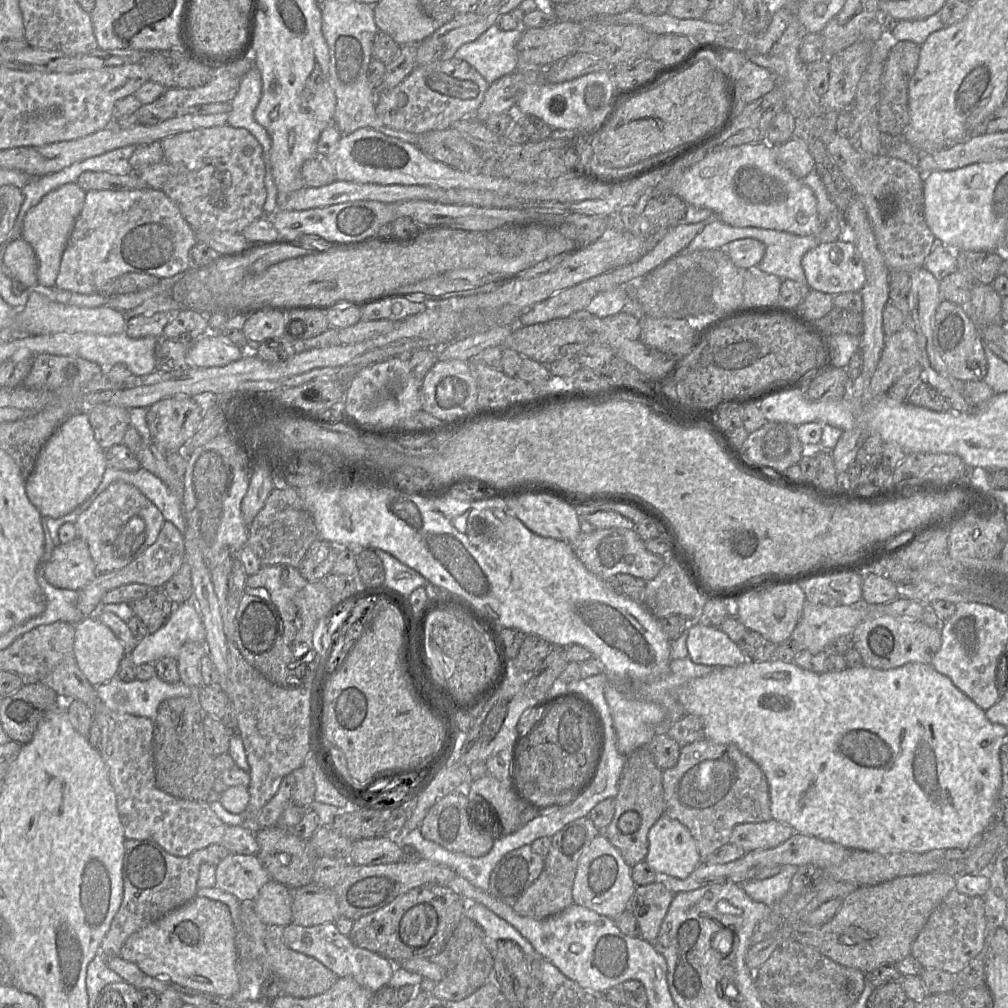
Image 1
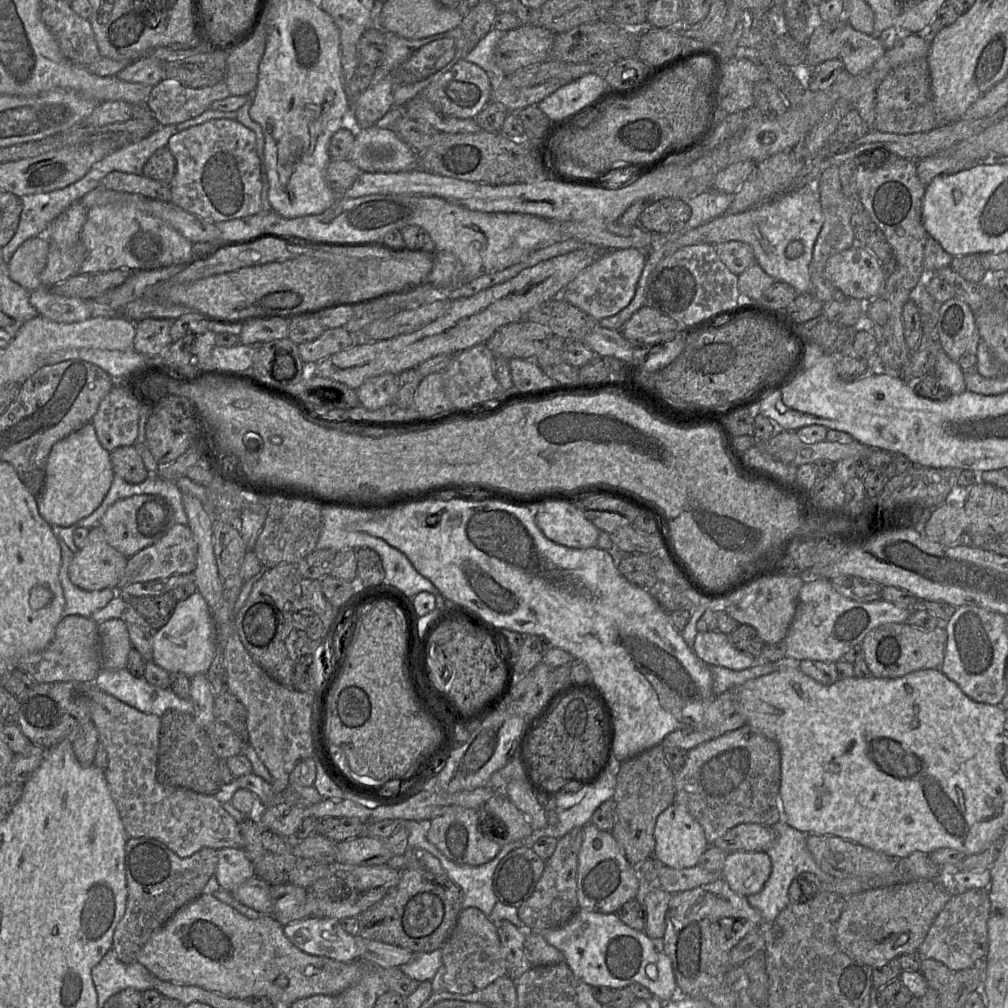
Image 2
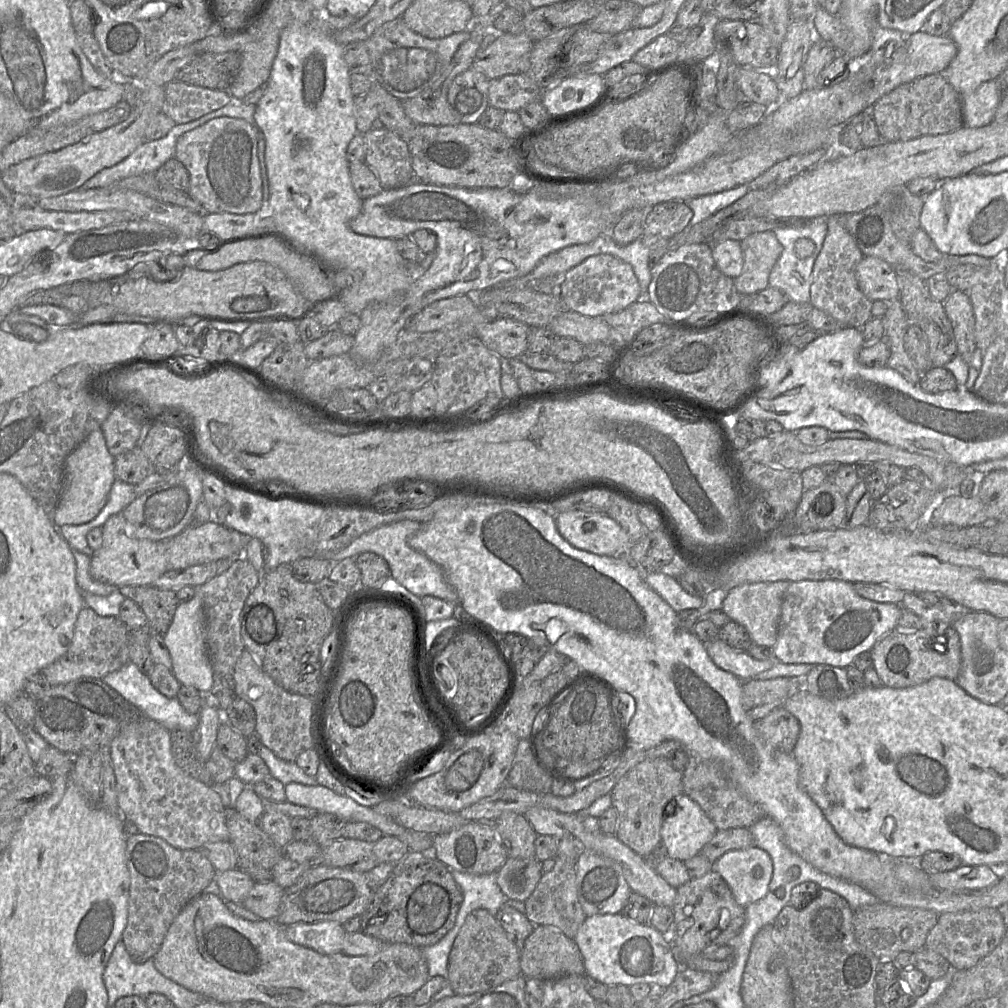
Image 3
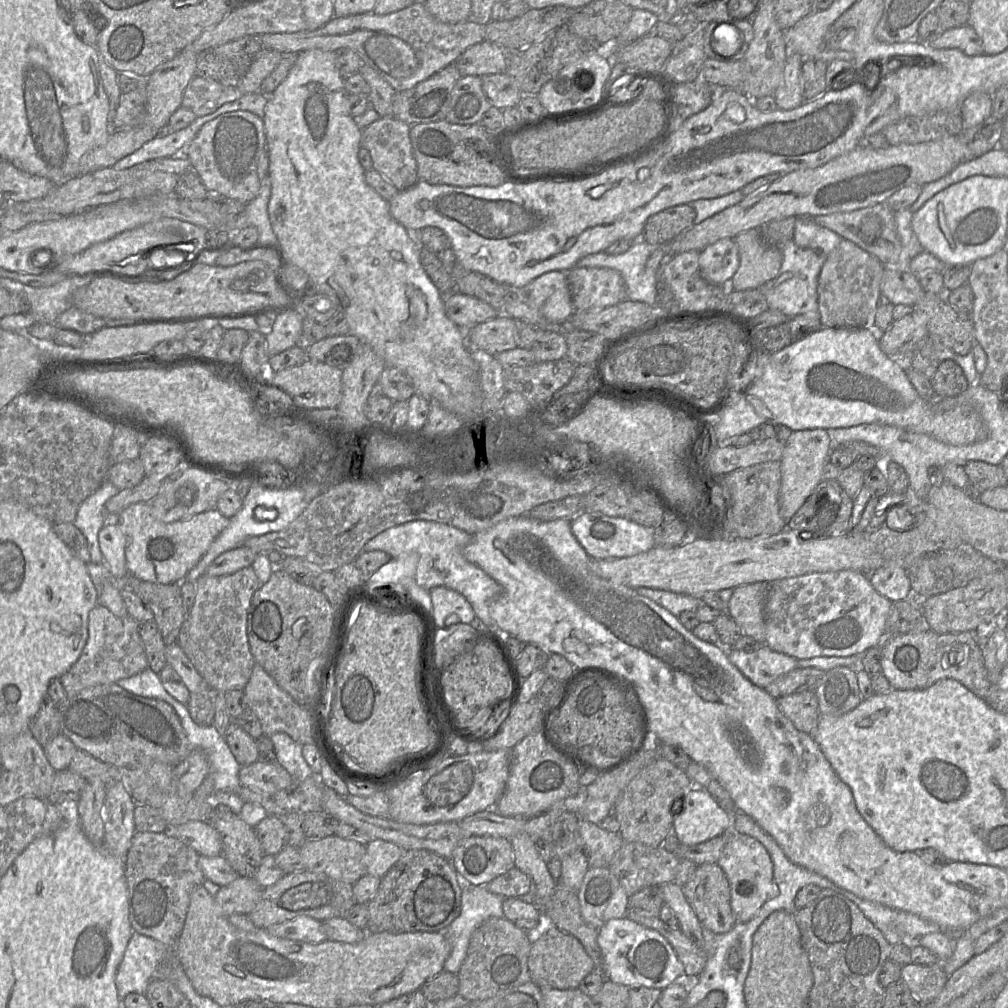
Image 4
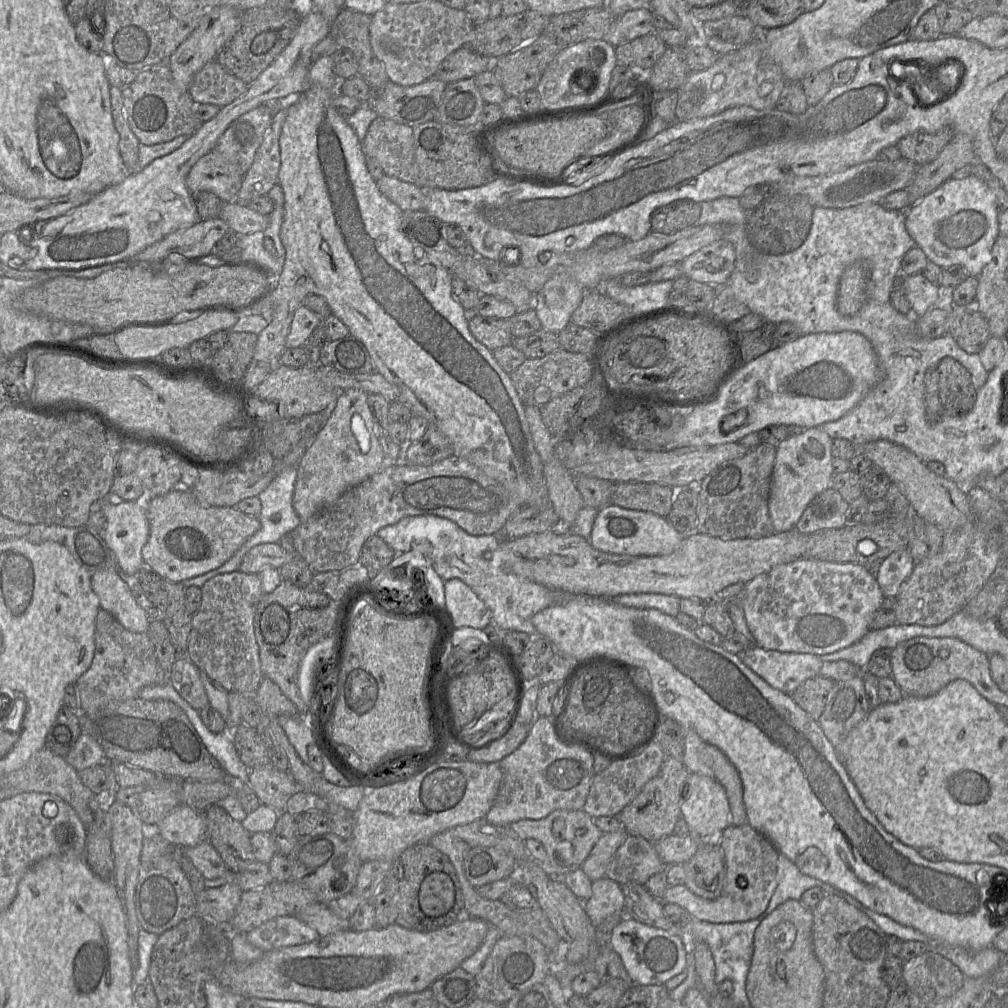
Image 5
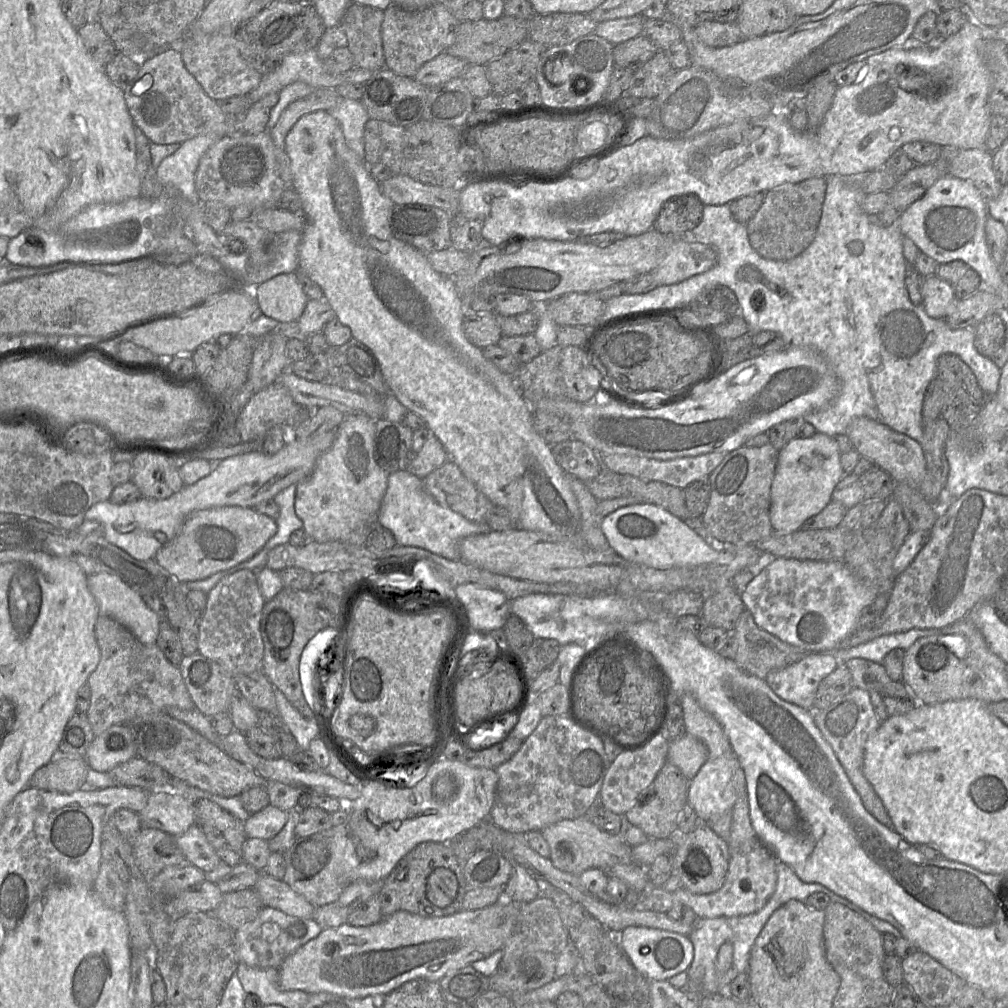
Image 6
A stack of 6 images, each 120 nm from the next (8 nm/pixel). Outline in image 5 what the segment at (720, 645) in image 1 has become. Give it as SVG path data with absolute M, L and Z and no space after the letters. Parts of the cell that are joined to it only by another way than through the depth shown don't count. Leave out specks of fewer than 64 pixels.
M753 645L741 655L741 660L772 688L791 695L802 683L819 674L821 666L823 665L820 656L821 655L808 653L766 650Z

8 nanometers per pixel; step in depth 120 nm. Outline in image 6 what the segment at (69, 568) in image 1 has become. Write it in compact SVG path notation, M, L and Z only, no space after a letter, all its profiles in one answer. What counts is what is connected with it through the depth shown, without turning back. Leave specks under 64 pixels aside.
M223 506L198 510L185 519L177 536L158 550L154 559L180 583L203 580L250 559L276 532L276 521L254 508Z

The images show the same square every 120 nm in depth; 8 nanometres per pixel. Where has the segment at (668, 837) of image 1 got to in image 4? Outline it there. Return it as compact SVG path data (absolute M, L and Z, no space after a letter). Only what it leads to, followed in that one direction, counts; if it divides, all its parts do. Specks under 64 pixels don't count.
M690 787L682 796L675 813L673 831L680 845L694 846L731 832L733 816L722 809L717 801L701 787Z

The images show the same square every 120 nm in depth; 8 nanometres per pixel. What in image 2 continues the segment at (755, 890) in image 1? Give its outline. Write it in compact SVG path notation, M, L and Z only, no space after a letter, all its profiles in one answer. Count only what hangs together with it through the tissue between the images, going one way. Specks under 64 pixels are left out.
M780 819L772 828L775 838L766 850L771 860L771 874L760 892L746 897L748 903L760 912L764 925L773 922L779 913L790 904L789 887L800 874L812 873L822 884L830 883L835 878L823 872L814 861L807 848L807 834L792 828L783 819Z

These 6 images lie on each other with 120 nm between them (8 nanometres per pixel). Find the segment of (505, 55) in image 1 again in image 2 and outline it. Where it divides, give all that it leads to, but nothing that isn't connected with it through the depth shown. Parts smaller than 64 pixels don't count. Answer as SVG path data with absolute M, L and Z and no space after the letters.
M492 28L487 35L483 37L477 43L477 45L463 57L464 60L479 66L490 75L491 92L493 78L502 78L508 76L502 74L495 63L495 47L505 33L506 32Z

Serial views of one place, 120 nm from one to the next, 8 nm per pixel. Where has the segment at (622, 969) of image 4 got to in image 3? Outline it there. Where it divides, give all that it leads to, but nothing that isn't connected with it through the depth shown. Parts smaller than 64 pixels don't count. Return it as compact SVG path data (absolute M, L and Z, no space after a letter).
M619 914L586 917L574 942L584 961L585 975L607 986L645 983L660 989L668 987L681 969L668 937L647 923Z

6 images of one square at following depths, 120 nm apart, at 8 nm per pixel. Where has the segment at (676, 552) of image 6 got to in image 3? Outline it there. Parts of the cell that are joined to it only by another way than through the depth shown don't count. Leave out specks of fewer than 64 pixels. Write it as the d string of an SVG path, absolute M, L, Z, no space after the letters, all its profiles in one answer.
M580 510L555 515L561 536L573 547L603 556L625 556L632 545L627 532L605 513Z

